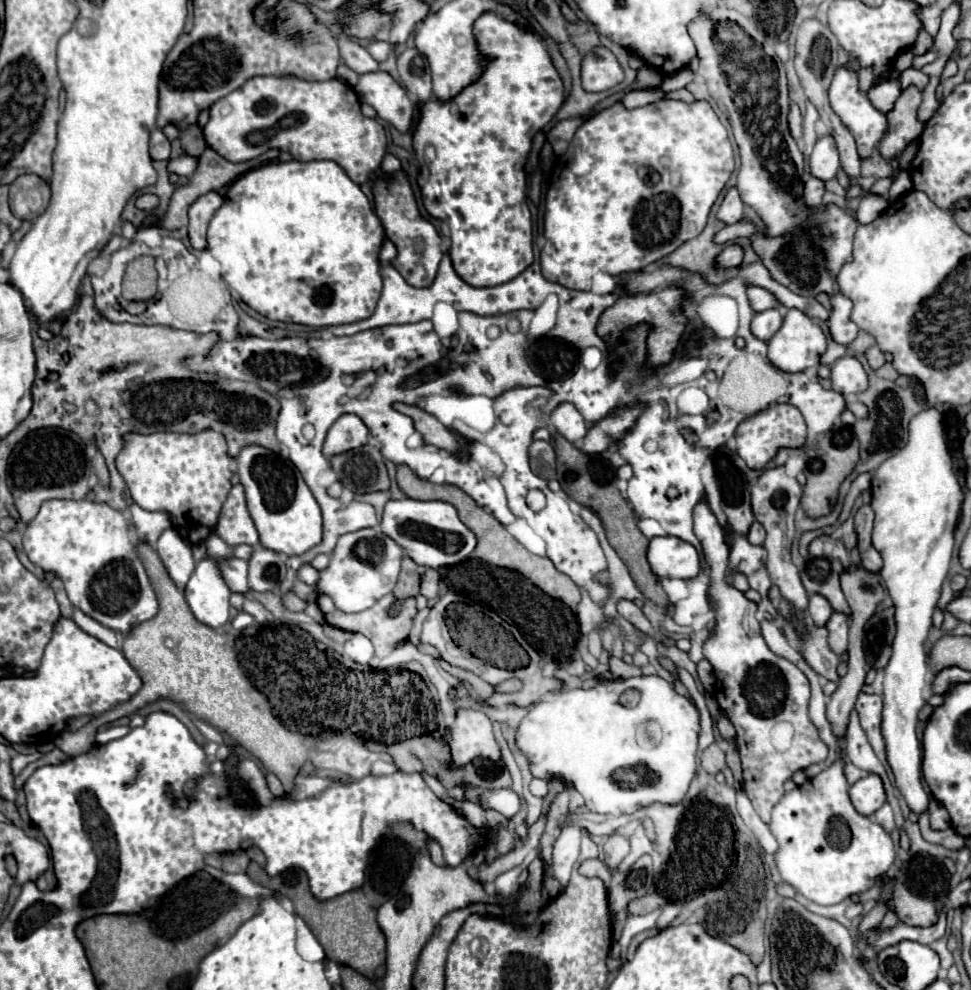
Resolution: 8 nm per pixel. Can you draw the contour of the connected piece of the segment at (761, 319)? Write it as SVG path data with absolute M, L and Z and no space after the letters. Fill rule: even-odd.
M777 308L765 310L765 312L759 312L759 314L753 316L751 332L755 334L755 338L767 342L781 328L781 322L783 322L783 312L781 310L777 310Z

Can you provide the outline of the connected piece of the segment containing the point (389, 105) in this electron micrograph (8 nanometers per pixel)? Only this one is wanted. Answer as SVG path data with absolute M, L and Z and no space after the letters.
M387 72L363 74L355 92L361 102L375 108L377 116L393 124L399 132L409 132L413 122L413 102L405 88L393 80Z

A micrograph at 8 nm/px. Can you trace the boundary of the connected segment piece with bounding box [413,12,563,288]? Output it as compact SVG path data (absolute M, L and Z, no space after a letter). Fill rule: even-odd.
M485 12L481 14L475 24L473 24L473 34L475 34L475 40L477 40L477 50L481 54L481 58L487 60L487 64L483 66L481 70L481 76L471 82L469 86L465 86L455 98L451 100L431 100L431 102L425 102L421 106L421 116L419 116L419 122L417 126L413 128L413 148L415 148L415 156L419 160L419 178L417 178L417 184L421 188L421 198L423 198L423 206L425 210L429 212L429 216L433 218L443 218L447 224L449 224L449 230L451 230L451 262L453 262L453 268L455 272L471 286L499 286L503 282L509 282L511 278L519 276L527 266L531 266L533 262L533 232L531 232L531 214L529 214L529 208L525 202L525 160L527 160L527 154L531 150L531 140L537 132L543 130L543 126L547 126L551 122L551 118L555 116L555 112L559 110L559 106L563 104L563 82L551 62L551 56L543 44L543 40L529 28L529 26L521 26L517 22L511 22L507 18L501 18L493 12ZM431 144L435 148L435 160L429 164L429 168L423 164L423 148Z

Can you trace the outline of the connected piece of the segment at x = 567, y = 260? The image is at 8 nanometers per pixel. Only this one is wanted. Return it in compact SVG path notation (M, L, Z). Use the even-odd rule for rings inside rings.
M659 100L635 110L615 104L599 112L577 130L567 154L553 172L545 196L543 276L571 290L591 290L591 278L597 272L619 276L669 256L683 242L701 234L709 210L733 170L735 154L727 130L705 100L691 104Z

